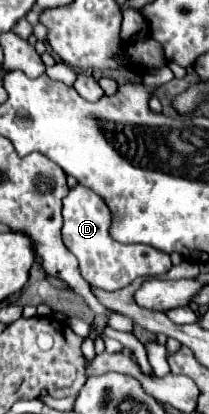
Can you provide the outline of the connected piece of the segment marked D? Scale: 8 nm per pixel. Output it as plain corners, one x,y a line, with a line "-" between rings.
76,185
70,189
70,193
62,199
62,239
64,245
74,253
74,257
80,261
82,277
100,289
106,291
118,291
120,287
126,287
134,281
134,277
154,277
164,275
170,271
172,263
170,257
156,247
148,245
124,245
110,237
110,225
112,225
112,213
108,205
104,205
104,199
96,195
92,189
84,185

